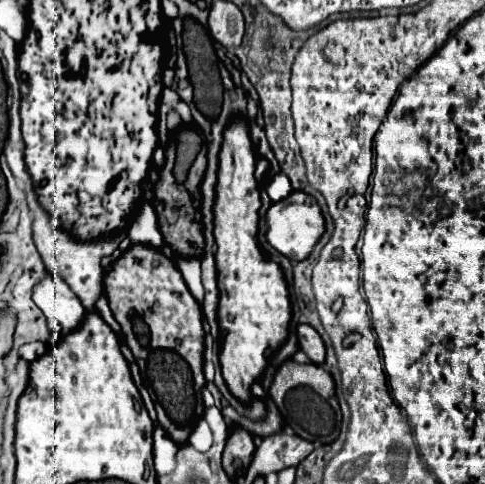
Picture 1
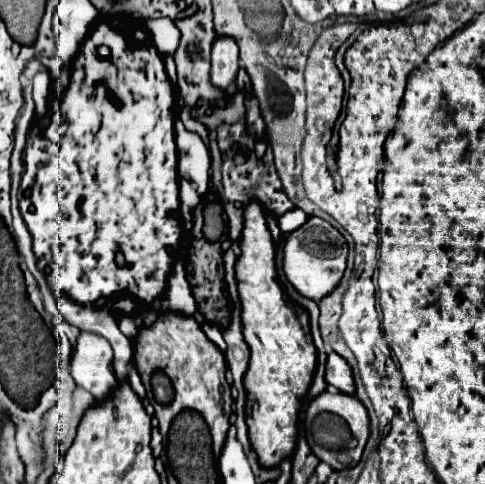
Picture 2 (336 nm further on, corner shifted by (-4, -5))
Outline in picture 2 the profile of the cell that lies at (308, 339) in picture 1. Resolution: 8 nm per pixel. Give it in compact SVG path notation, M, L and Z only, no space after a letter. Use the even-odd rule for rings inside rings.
M335 352L329 354L325 378L327 378L327 382L331 386L335 386L337 390L341 390L343 394L349 394L349 396L355 394L355 382L353 382L351 366L339 354L335 354Z

